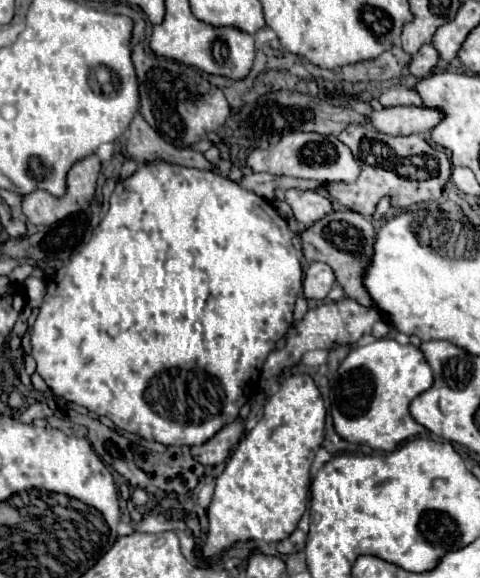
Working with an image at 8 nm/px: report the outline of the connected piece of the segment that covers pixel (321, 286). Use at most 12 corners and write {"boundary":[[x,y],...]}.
{"boundary":[[312,262],[304,276],[304,296],[324,300],[336,284],[324,262]]}

